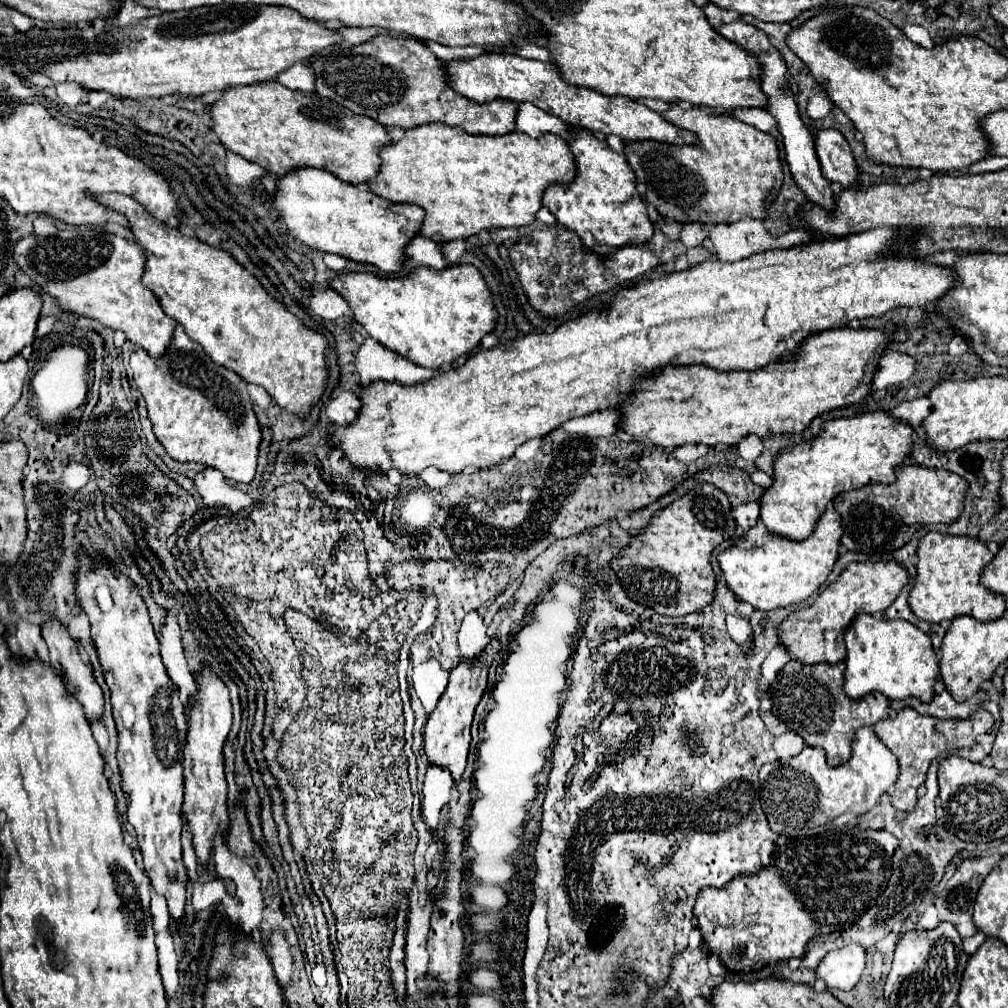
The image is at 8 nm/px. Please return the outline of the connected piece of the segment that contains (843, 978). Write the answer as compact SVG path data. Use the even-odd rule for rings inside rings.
M849 943L837 951L823 957L817 967L817 977L821 977L829 989L851 991L865 969L867 951L859 943Z

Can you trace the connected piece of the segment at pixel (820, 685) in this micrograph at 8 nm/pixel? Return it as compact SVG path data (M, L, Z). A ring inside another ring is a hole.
M789 661L783 671L777 675L775 683L771 685L771 699L775 703L773 707L773 713L795 733L799 733L805 743L809 747L821 747L825 753L827 753L827 763L831 767L839 767L843 763L849 761L851 757L851 741L853 741L853 735L859 727L863 725L875 725L877 721L881 719L887 719L889 713L889 699L881 693L871 693L859 701L851 701L845 693L843 693L843 661L841 663L835 663L835 665L827 665L827 663L821 663L821 665L801 665L799 661Z

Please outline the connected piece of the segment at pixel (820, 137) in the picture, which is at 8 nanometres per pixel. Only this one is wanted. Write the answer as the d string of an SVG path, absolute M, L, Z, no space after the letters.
M823 129L815 135L815 151L821 163L823 175L831 183L841 183L843 187L851 187L857 179L857 165L849 143L837 129Z

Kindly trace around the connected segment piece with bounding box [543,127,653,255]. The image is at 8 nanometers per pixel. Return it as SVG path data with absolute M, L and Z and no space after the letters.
M569 127L569 149L575 157L575 177L569 183L555 183L545 189L543 205L553 213L557 223L575 231L587 249L609 255L625 245L643 245L653 237L653 223L647 217L645 203L637 193L635 173L627 159L615 153L603 139L585 129Z

